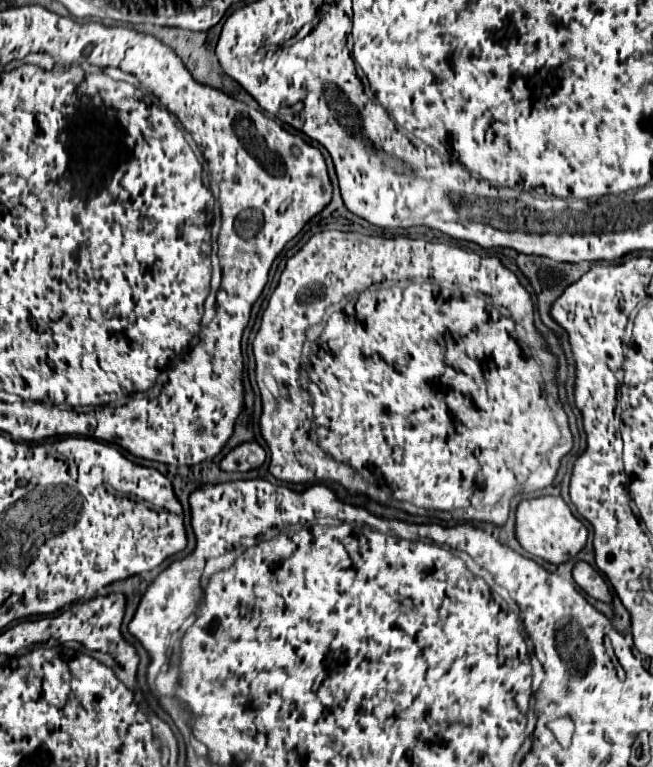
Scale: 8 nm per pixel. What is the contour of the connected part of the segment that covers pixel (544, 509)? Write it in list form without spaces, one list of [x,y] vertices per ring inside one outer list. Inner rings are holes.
[[[551,495],[521,501],[517,507],[515,531],[517,531],[517,541],[527,553],[555,565],[567,563],[587,545],[587,527],[571,513],[571,509],[561,497],[551,497]]]

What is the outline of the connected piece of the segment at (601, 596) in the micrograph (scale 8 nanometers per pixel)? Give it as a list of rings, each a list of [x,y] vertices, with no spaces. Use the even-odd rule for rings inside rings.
[[[577,561],[575,569],[573,569],[573,579],[575,583],[587,593],[591,595],[593,599],[597,601],[603,601],[603,603],[611,603],[613,601],[613,595],[605,583],[605,579],[601,577],[601,573],[597,569],[593,569],[591,565],[583,563],[583,561]]]

